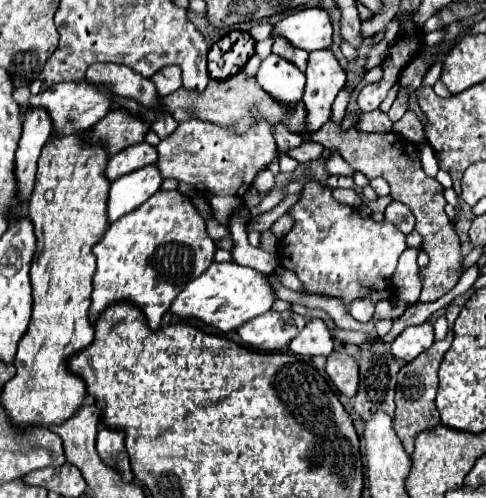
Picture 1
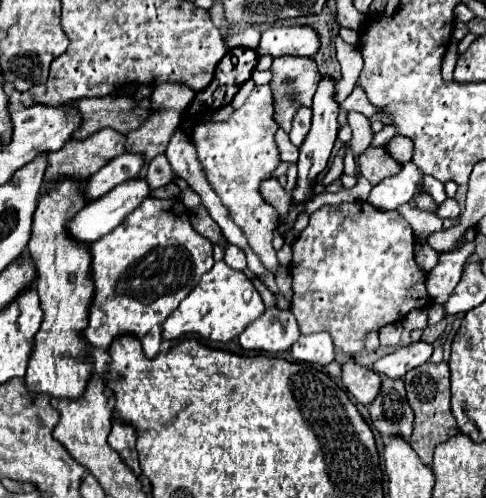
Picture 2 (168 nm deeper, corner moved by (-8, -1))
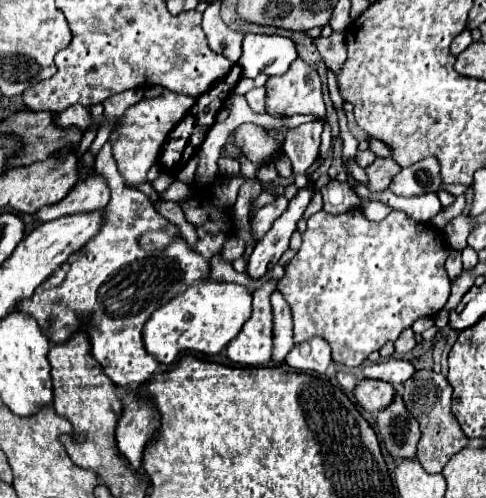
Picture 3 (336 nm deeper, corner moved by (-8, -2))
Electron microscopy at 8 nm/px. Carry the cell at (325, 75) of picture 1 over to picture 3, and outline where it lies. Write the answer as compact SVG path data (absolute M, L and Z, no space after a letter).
M312 184L304 190L298 190L298 194L290 200L288 210L274 222L274 226L264 234L264 238L256 242L248 260L248 276L252 280L266 276L266 272L278 264L280 256L288 248L288 240L292 232L296 230L296 222L302 218L306 206L310 204L312 194L314 194Z

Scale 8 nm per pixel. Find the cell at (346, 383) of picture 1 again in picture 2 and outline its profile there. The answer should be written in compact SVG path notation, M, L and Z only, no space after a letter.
M350 361L342 365L342 383L358 403L368 405L376 399L376 393L380 389L380 375L376 371L370 371L368 367Z

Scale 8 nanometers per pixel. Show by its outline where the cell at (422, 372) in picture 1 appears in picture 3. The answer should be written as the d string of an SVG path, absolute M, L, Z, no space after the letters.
M420 370L404 384L402 398L404 398L404 404L406 404L408 412L410 412L410 416L414 416L418 420L420 430L422 430L422 440L418 442L416 460L430 474L442 472L442 468L446 466L450 456L460 452L468 444L466 434L462 432L460 424L456 422L456 418L454 418L454 414L450 410L452 386L448 384L448 380L442 374L436 374L432 370Z

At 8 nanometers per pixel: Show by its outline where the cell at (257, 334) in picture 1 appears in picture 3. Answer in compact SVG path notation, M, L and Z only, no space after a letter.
M270 280L252 292L252 316L242 326L240 334L226 346L230 362L240 366L264 366L272 356L272 306L270 294L277 281Z

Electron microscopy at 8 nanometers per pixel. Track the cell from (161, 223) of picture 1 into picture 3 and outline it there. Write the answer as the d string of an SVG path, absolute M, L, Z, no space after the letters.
M114 132L94 162L94 170L106 178L112 192L102 214L100 232L80 250L70 254L68 260L36 288L34 296L22 300L16 310L36 318L38 326L54 344L66 342L68 336L84 328L90 336L92 356L96 362L100 362L104 374L116 386L136 394L138 388L146 384L160 368L160 364L146 354L140 342L140 330L144 328L148 314L152 314L156 306L162 306L198 282L210 272L210 266L204 262L204 258L200 258L200 254L192 252L184 240L176 240L172 246L156 254L148 254L136 246L136 238L140 234L160 230L160 226L166 226L168 220L154 210L154 204L146 194L126 188L124 178L112 158L112 142L116 138L118 134Z

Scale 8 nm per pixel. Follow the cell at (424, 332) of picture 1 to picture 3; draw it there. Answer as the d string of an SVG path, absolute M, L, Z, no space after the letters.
M380 360L372 366L366 366L362 370L364 378L372 378L372 380L384 380L390 384L404 384L410 376L414 374L414 368L410 362L406 360Z

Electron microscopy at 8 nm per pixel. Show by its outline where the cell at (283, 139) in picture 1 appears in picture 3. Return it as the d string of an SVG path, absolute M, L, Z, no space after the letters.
M294 60L290 70L278 76L270 76L266 82L266 112L280 118L282 114L312 114L318 120L326 118L326 108L322 100L322 84L318 72L304 60Z

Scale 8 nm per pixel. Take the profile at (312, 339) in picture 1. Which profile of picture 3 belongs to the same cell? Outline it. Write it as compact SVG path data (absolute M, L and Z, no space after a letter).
M310 338L308 342L302 342L300 346L294 346L290 354L286 356L286 364L296 370L314 370L314 372L326 372L328 364L332 362L328 344L324 338Z

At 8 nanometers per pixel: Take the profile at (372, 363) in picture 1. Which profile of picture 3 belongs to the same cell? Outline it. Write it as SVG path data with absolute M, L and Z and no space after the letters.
M396 396L394 402L384 412L378 412L376 426L392 458L410 460L416 456L420 428L418 422L408 414L400 396Z

